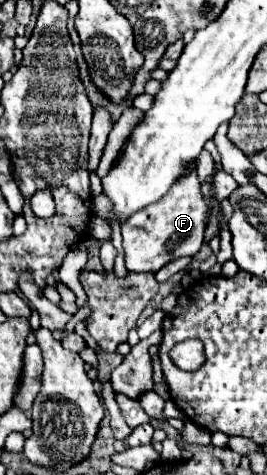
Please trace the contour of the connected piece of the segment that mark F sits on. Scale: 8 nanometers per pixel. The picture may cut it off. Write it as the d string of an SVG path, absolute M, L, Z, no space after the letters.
M192 171L190 175L178 179L174 189L170 189L162 201L130 215L122 223L126 269L130 273L156 273L182 255L196 255L204 241L204 217L206 203L200 193L196 171Z

